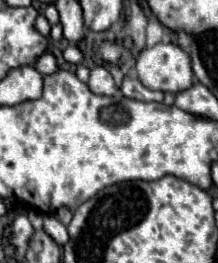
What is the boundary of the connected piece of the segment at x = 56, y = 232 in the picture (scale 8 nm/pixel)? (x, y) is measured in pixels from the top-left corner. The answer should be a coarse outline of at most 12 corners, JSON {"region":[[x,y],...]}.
{"region":[[54,214],[44,216],[44,232],[58,244],[68,242],[68,230]]}

